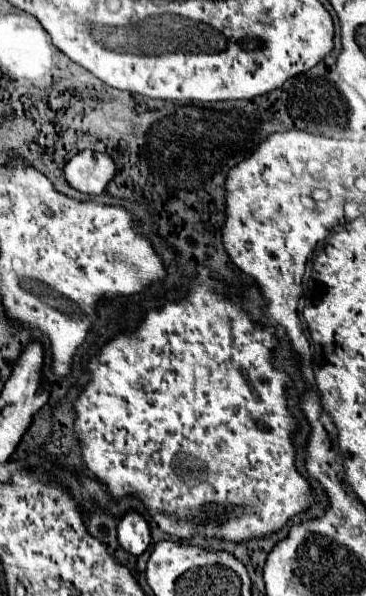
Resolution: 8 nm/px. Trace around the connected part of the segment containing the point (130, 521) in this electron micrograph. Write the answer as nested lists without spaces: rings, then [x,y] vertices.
[[[135,511],[127,513],[119,525],[117,525],[117,539],[119,545],[131,553],[131,555],[141,555],[149,543],[151,543],[151,533],[149,533],[149,523]]]

